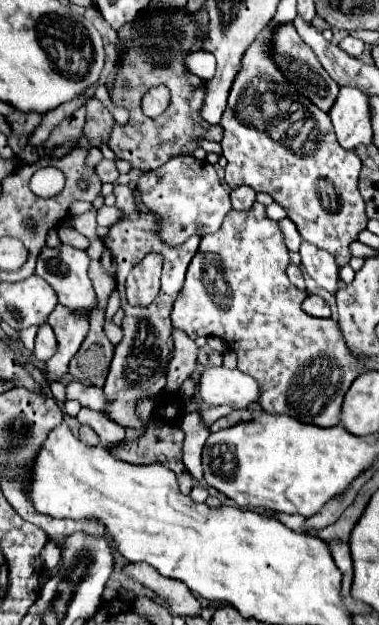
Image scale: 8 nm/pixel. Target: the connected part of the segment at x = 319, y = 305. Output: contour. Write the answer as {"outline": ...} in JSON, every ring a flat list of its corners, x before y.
{"outline":[[309,294,303,302,303,310,309,314,309,316,315,316,315,318,329,318,331,316,331,310,329,306,325,304,325,300,317,294]]}

